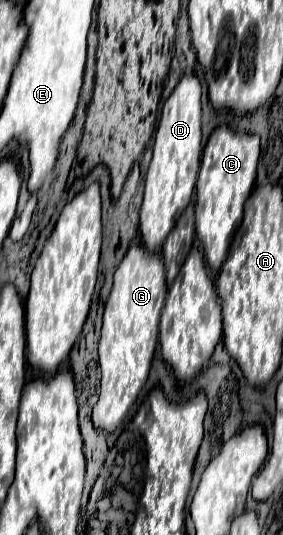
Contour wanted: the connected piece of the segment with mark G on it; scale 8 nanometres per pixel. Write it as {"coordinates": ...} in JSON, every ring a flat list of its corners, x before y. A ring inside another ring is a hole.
{"coordinates":[[132,245,116,269,114,287,106,301,102,337,100,337,100,397,92,411,92,421,96,429,112,433,130,407,134,405,142,385,148,379,152,357,158,343,158,323,166,299,164,263,160,255,148,253,140,245]]}

